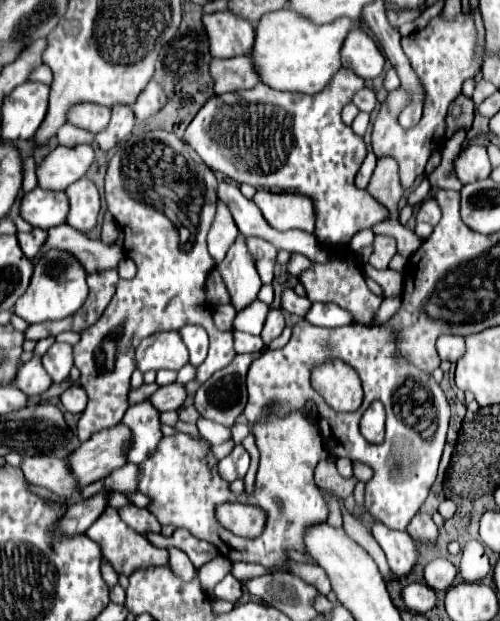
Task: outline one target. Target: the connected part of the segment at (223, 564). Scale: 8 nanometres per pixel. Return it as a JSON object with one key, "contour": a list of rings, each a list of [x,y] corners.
{"contour":[[[218,555],[214,561],[208,561],[206,565],[200,567],[200,581],[202,581],[204,591],[206,591],[208,595],[212,595],[214,585],[216,585],[224,575],[230,573],[230,567],[232,567],[232,563],[230,563],[228,559],[220,557],[220,555]]]}

